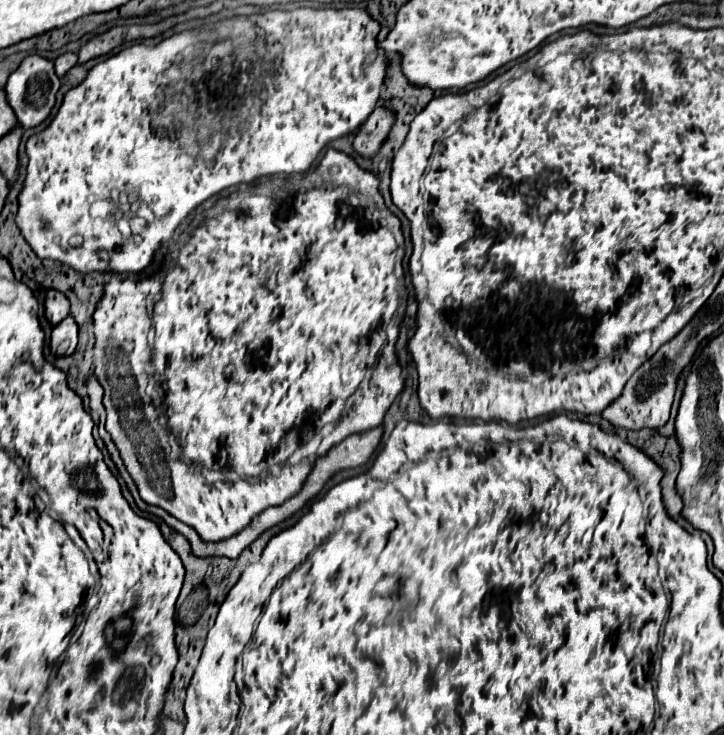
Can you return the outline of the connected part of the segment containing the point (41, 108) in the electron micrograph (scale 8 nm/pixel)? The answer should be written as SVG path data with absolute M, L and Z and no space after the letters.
M32 54L32 56L24 58L22 64L10 74L10 78L6 82L6 96L8 96L12 110L16 112L16 118L20 120L20 124L24 128L32 128L48 118L48 114L56 102L58 88L60 88L60 78L54 72L54 64L44 56Z

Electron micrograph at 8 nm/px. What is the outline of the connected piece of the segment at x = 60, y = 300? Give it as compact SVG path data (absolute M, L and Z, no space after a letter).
M48 290L48 294L46 294L46 318L52 324L58 324L68 314L70 314L68 298L62 292L58 292L58 290Z

